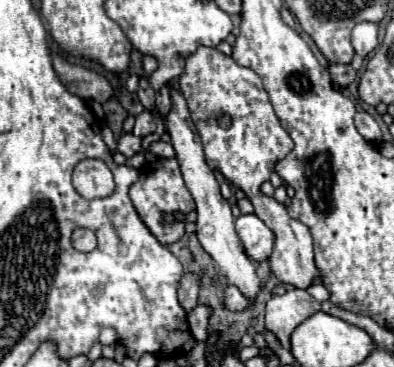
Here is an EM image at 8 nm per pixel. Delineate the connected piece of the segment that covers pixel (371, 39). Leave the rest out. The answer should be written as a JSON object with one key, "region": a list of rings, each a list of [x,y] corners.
{"region":[[[358,23],[352,29],[352,47],[360,57],[366,57],[378,45],[376,23]]]}

